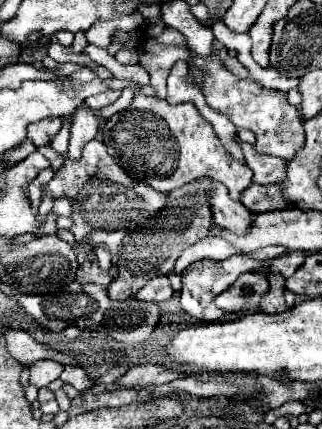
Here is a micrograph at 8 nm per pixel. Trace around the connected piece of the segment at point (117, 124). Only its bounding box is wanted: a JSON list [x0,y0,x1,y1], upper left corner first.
[99,93,253,201]

